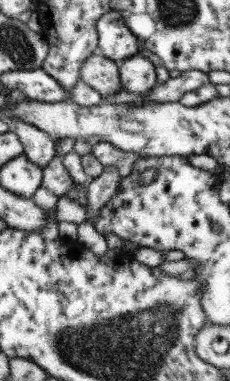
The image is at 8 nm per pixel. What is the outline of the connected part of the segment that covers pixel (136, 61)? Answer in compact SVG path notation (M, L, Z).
M140 52L120 62L119 76L121 90L132 94L150 91L157 84L155 66Z

